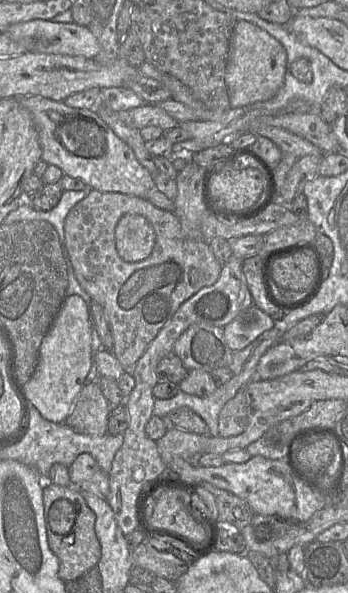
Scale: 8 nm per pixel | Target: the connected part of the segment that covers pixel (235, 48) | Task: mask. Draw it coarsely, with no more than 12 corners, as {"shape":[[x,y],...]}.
{"shape":[[236,21],[225,69],[230,107],[274,97],[286,50]]}

